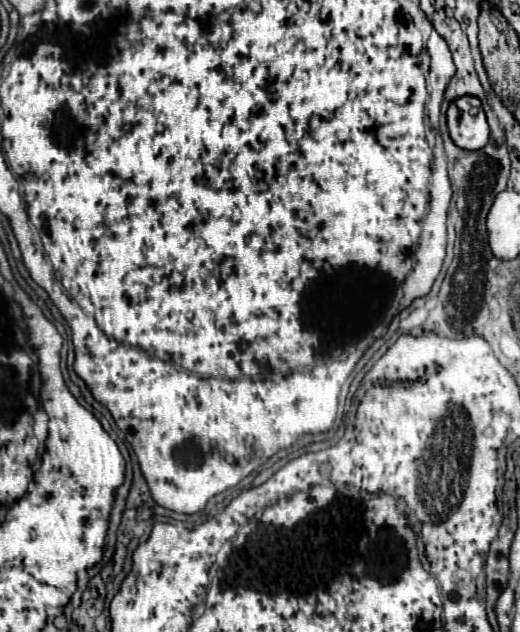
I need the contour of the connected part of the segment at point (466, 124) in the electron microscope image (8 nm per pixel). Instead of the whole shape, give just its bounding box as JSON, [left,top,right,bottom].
[448,96,488,150]

